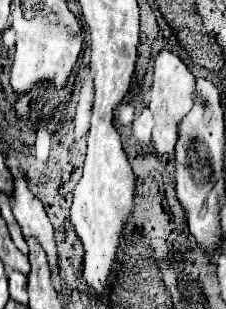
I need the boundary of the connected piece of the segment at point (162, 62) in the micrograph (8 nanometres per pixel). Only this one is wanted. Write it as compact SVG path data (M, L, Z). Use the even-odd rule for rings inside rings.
M162 48L154 56L154 78L148 100L148 108L154 116L152 140L160 154L170 154L174 150L174 140L178 138L178 120L186 114L186 110L190 110L190 104L194 104L194 74L176 54Z

